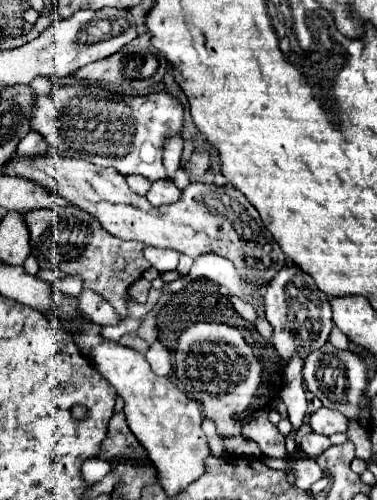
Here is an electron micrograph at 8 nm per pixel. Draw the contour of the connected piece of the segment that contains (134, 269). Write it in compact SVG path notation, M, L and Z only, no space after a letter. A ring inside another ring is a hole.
M64 208L56 210L32 210L24 216L28 232L30 232L30 248L32 256L38 260L40 268L62 270L66 276L78 274L84 282L84 288L98 292L104 296L120 320L128 316L128 288L136 282L144 270L150 268L148 260L144 258L144 244L140 242L124 242L112 234L108 234L102 226L92 222L92 218L74 218L68 216ZM50 258L50 260L48 260ZM54 262L58 266L54 266Z

